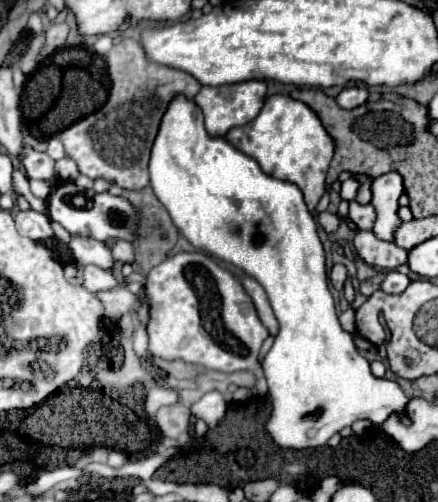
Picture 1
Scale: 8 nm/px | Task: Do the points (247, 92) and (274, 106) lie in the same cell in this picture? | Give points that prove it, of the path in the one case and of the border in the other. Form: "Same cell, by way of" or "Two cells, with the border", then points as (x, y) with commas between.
Two cells, with the border (225, 137), (233, 128), (244, 127), (244, 125), (251, 123), (259, 115), (266, 97), (270, 93)

